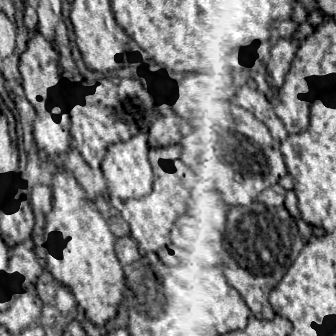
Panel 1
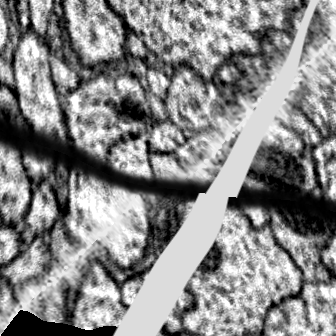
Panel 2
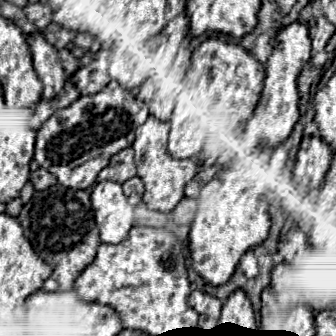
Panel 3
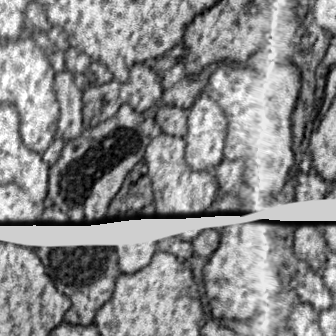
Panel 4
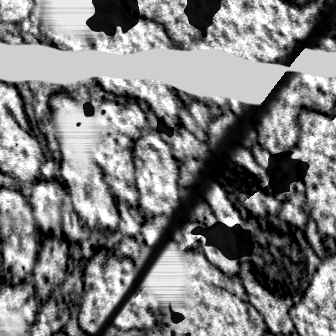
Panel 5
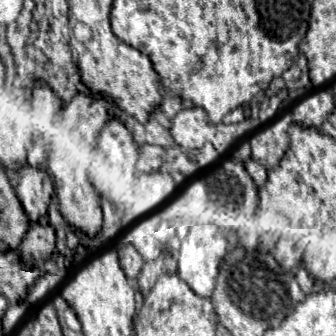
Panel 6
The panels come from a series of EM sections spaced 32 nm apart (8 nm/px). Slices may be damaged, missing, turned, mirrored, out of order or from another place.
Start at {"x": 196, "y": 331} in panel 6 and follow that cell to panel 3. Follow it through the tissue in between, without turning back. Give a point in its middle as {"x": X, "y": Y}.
{"x": 144, "y": 277}

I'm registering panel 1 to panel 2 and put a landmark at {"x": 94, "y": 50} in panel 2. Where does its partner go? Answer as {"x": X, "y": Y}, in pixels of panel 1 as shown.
{"x": 99, "y": 61}

